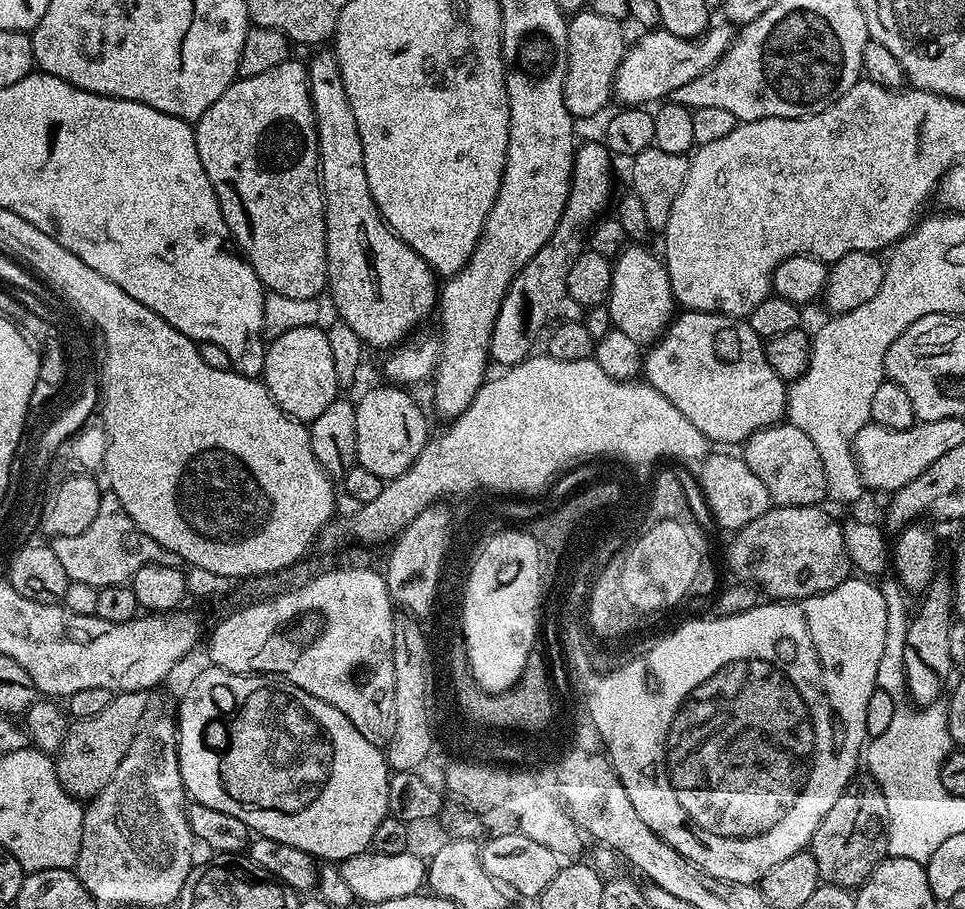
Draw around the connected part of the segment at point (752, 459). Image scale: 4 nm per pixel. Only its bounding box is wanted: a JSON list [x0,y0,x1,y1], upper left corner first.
[742,422,828,508]

